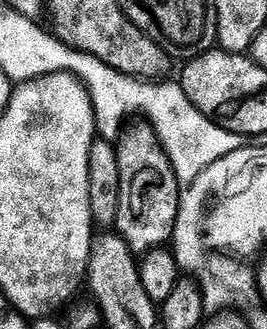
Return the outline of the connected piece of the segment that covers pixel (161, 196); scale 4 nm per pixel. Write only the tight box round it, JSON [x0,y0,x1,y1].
[115,126,181,257]

